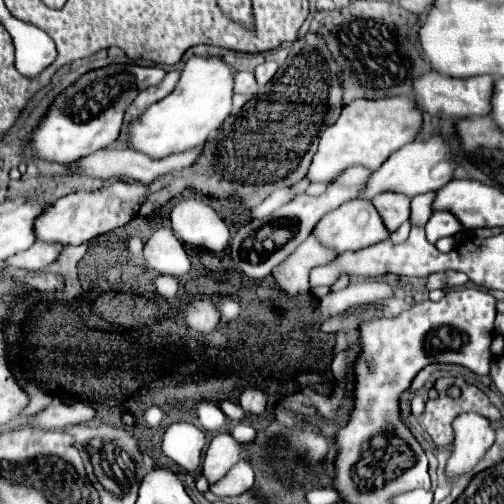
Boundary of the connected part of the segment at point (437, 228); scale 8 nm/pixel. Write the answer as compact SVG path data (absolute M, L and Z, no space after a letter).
M440 211L440 213L432 213L430 221L426 223L426 237L430 243L436 243L440 237L450 237L462 231L460 221L456 221L456 217L452 217L452 213L448 211Z

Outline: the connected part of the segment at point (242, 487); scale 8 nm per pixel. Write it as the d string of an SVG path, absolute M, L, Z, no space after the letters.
M246 461L236 463L224 479L210 485L210 491L216 497L238 497L254 485L254 467Z

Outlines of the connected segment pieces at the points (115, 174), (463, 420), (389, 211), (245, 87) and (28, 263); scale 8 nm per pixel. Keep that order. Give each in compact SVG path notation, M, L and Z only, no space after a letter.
M198 145L196 149L188 149L188 153L180 153L180 155L172 155L166 157L164 161L152 161L152 157L144 157L144 153L136 153L128 147L120 147L120 149L100 149L88 157L78 159L78 169L80 173L88 173L92 177L98 179L134 179L134 181L142 181L142 183L152 183L156 181L156 177L162 177L170 171L180 171L186 169L188 165L192 165L192 161L196 161L196 157L200 157L200 149L204 149L204 145Z
M476 413L458 415L452 429L452 455L446 463L446 477L450 481L468 475L494 443L492 425Z
M380 193L380 197L374 197L372 203L380 211L388 231L398 229L410 219L410 199L400 193Z
M238 71L236 73L236 93L254 95L256 93L256 79L252 71Z
M36 241L28 251L24 253L18 253L10 259L6 259L8 265L14 265L14 267L22 267L22 269L44 269L48 265L52 265L60 253L64 251L66 245L60 245L60 243L52 243L52 241Z

